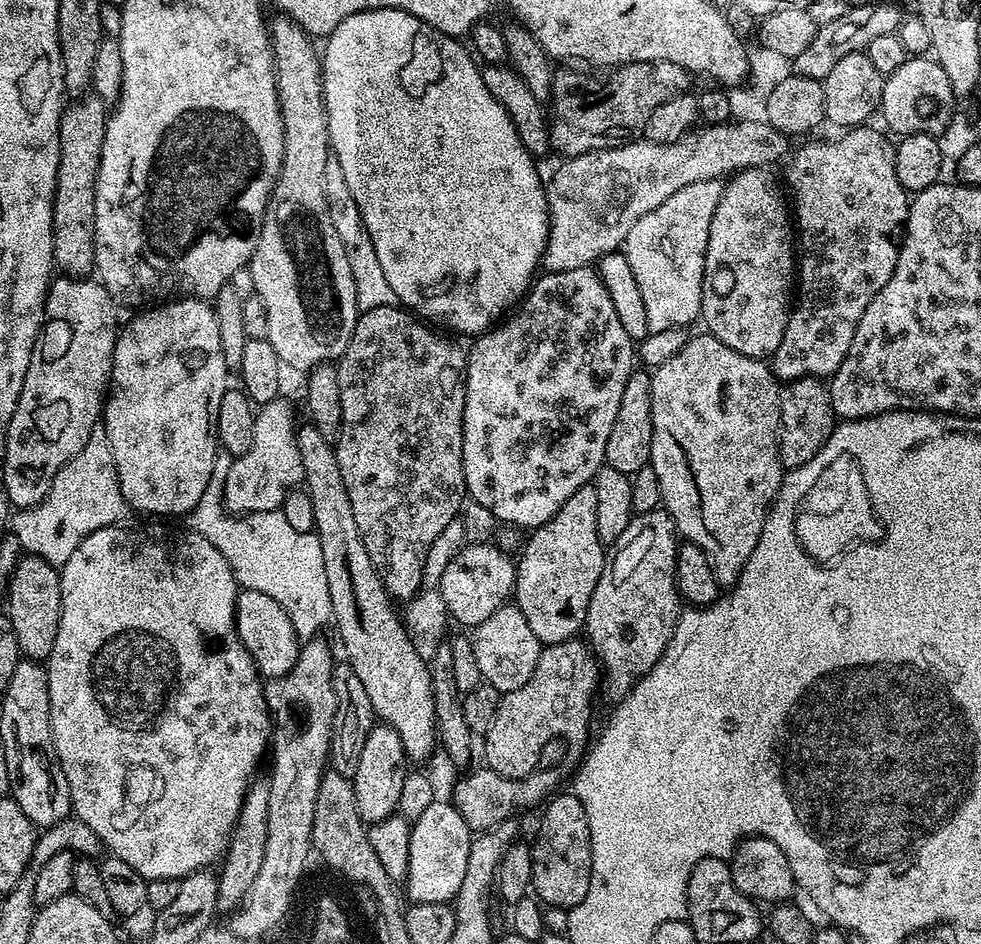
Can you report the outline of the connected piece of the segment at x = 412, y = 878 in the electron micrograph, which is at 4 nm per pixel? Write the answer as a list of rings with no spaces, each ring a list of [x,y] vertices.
[[[438,798],[412,824],[410,833],[410,866],[408,867],[408,879],[406,881],[406,896],[413,904],[425,904],[426,902],[449,903],[458,894],[458,886],[462,886],[462,877],[466,875],[466,862],[470,858],[470,846],[474,839],[474,833],[468,827],[467,822],[458,814],[458,810],[447,799]]]

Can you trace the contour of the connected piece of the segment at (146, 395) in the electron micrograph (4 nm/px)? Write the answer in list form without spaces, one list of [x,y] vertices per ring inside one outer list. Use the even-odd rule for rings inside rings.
[[[176,298],[173,300],[176,300],[173,304],[161,303],[159,306],[149,307],[144,310],[149,310],[149,312],[134,317],[125,328],[123,325],[119,329],[114,346],[114,358],[112,359],[111,387],[107,391],[107,399],[104,402],[102,423],[114,458],[114,466],[118,474],[118,486],[122,490],[125,505],[131,511],[133,508],[136,512],[149,512],[152,516],[180,516],[180,518],[184,518],[194,506],[198,506],[198,502],[212,477],[214,462],[218,455],[216,438],[218,406],[222,402],[222,394],[230,387],[230,380],[228,380],[230,371],[223,358],[218,336],[218,318],[215,316],[213,305],[204,298]]]

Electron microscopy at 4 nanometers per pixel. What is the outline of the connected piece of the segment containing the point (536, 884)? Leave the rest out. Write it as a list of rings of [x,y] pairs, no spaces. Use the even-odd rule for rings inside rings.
[[[557,794],[543,805],[540,816],[540,829],[536,841],[531,841],[532,849],[532,886],[541,905],[562,907],[578,906],[590,890],[592,873],[592,851],[590,850],[590,822],[586,822],[586,810],[578,802],[575,794]]]

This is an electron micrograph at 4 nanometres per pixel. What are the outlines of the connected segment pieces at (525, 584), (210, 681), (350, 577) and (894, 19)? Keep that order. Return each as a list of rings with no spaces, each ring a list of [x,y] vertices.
[[[591,484],[582,487],[540,528],[531,533],[532,536],[524,544],[524,553],[516,560],[516,586],[514,603],[522,610],[530,630],[540,639],[541,645],[561,644],[581,635],[586,622],[586,610],[590,606],[590,594],[594,594],[594,586],[598,586],[598,578],[602,578],[602,570],[606,563],[606,545],[598,538],[598,526],[594,522],[595,499]]]
[[[124,527],[94,530],[59,569],[62,614],[58,622],[58,638],[54,638],[54,650],[46,661],[52,741],[56,757],[60,759],[60,769],[62,774],[66,774],[66,782],[70,786],[75,819],[86,822],[111,855],[122,858],[126,866],[134,866],[145,880],[180,880],[193,872],[211,869],[211,864],[215,860],[217,863],[227,852],[248,785],[255,777],[252,775],[270,748],[268,704],[264,701],[264,688],[260,685],[260,671],[236,633],[238,585],[236,574],[226,558],[222,558],[222,554],[218,554],[206,538],[191,530],[167,532],[164,528],[152,528],[145,536],[140,536],[138,529]]]
[[[311,422],[301,423],[297,427],[296,441],[304,467],[302,484],[314,505],[314,531],[318,542],[322,542],[322,562],[326,562],[326,582],[330,582],[334,628],[340,631],[340,644],[348,655],[345,656],[346,662],[354,670],[354,674],[362,678],[362,686],[366,686],[373,713],[383,723],[398,730],[404,755],[412,762],[424,760],[438,748],[434,694],[428,664],[416,649],[416,641],[410,635],[401,613],[396,613],[397,605],[384,589],[374,562],[370,562],[370,554],[366,554],[366,545],[362,542],[362,534],[358,534],[358,522],[354,519],[353,508],[350,507],[350,494],[346,494],[346,482],[342,482],[342,470],[338,470],[338,458],[333,443],[322,438],[322,434],[318,434]]]
[[[860,4],[857,8],[856,5],[849,7],[848,12],[842,14],[842,18],[817,28],[814,42],[810,42],[810,46],[806,46],[802,54],[791,60],[791,71],[797,76],[823,82],[826,74],[830,74],[830,70],[834,70],[834,66],[838,66],[838,62],[842,62],[846,54],[865,51],[868,44],[874,42],[874,38],[895,33],[900,27],[901,19],[902,11],[900,12],[896,4]]]

